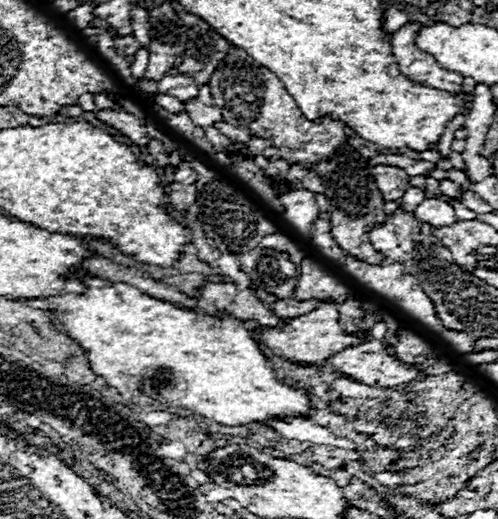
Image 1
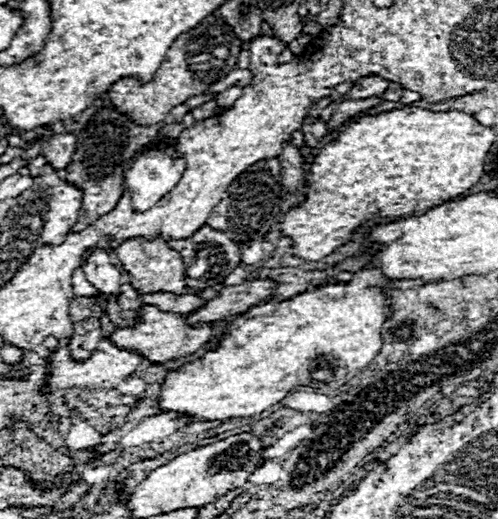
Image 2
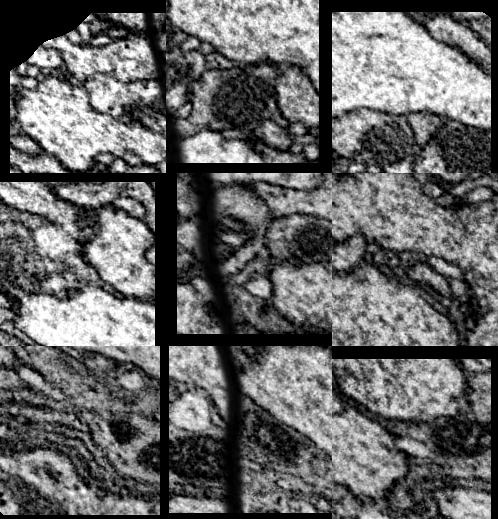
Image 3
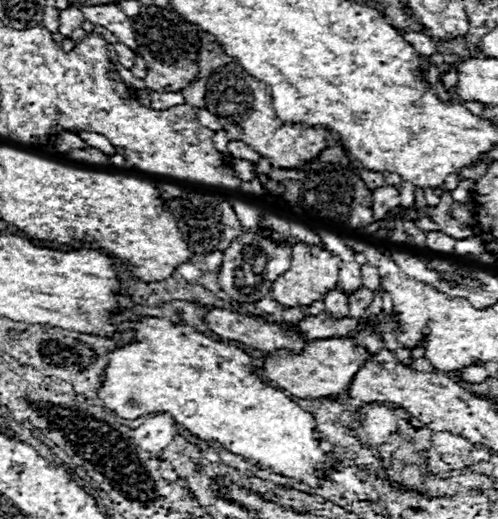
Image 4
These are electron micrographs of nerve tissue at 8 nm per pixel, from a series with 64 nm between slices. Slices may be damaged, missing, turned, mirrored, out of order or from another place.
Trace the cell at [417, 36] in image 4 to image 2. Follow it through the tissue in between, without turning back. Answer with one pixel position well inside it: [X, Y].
[34, 8]

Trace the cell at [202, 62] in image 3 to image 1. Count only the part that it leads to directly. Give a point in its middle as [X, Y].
[392, 184]

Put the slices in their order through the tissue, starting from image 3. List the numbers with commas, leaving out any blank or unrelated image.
3, 4, 2, 1

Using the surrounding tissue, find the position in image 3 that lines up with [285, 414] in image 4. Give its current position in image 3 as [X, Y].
[112, 315]

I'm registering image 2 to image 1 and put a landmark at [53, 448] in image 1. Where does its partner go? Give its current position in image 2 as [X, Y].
[428, 425]

